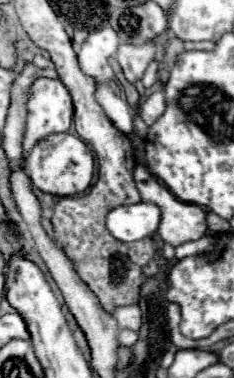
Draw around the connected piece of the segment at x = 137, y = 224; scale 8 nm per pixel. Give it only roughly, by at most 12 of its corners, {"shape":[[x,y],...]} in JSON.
{"shape":[[154,203],[116,207],[108,231],[120,241],[156,233],[160,211]]}

